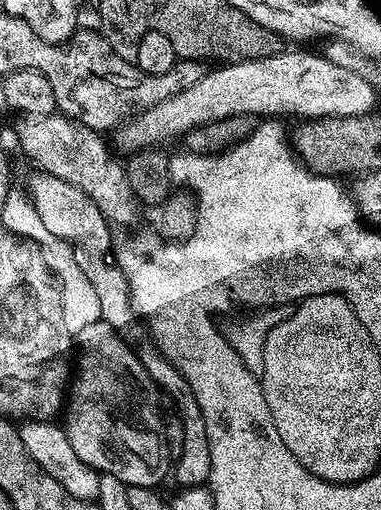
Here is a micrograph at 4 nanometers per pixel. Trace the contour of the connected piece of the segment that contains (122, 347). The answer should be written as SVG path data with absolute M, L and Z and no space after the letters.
M102 318L84 326L75 336L75 367L71 372L71 383L63 405L63 427L72 449L96 473L111 476L114 481L125 486L156 489L160 480L164 476L168 477L171 472L171 461L161 433L161 414L157 400L159 389L141 364L140 355L136 351L133 353L121 336L124 335Z

